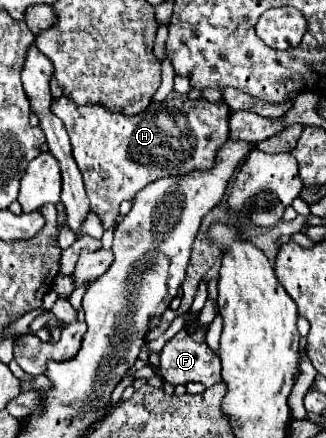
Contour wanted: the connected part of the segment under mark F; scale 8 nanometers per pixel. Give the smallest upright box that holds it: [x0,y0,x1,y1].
[160,328,220,386]

